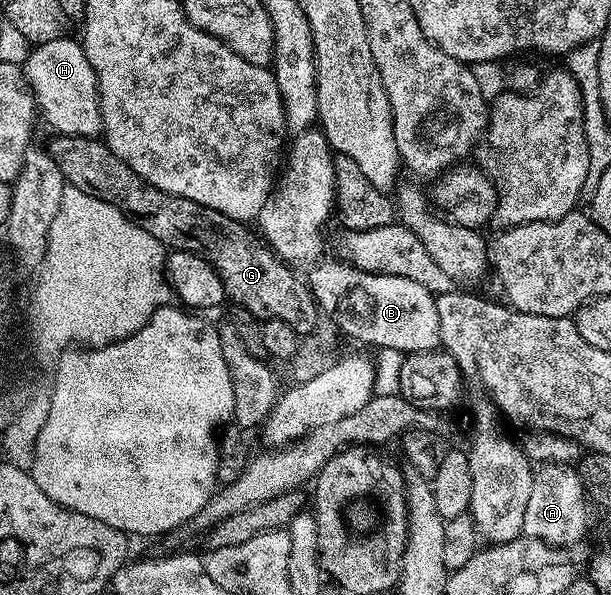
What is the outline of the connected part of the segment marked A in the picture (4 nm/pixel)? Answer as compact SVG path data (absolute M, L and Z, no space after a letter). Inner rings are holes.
M558 461L542 464L533 475L531 499L527 499L527 512L523 515L522 534L546 541L549 545L573 547L585 533L589 508L591 505L587 500L585 484L572 464L564 465Z

